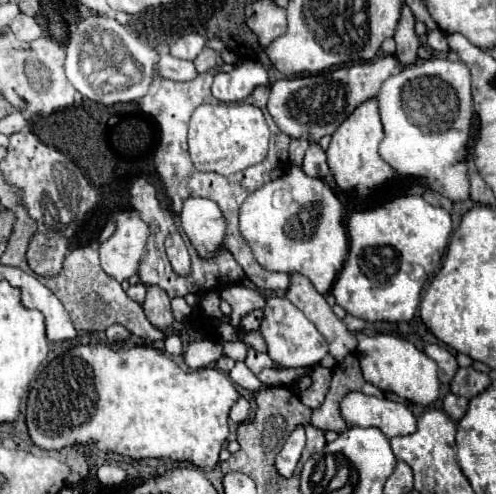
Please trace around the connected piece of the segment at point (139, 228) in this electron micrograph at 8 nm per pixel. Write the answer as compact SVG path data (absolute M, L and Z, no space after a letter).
M136 210L114 212L112 222L116 224L116 230L104 244L100 244L100 262L108 276L122 282L138 272L150 228Z

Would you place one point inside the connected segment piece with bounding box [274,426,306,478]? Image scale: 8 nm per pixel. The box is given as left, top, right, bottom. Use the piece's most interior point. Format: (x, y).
(286, 460)

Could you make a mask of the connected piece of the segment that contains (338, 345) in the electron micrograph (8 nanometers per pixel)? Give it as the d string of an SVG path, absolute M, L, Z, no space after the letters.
M298 272L290 274L290 286L284 296L296 308L300 308L306 314L306 318L318 328L318 332L328 340L330 354L338 362L342 362L346 354L356 350L356 344L358 344L356 336L348 332L344 322L332 312L326 298L312 286L312 282L306 276Z

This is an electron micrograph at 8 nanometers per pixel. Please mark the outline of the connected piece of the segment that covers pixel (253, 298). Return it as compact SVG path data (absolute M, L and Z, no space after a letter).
M234 284L234 286L228 286L220 292L220 296L232 306L232 324L238 326L240 324L240 318L246 316L248 312L256 310L256 308L262 308L266 302L262 298L262 294L256 290L256 288L250 288L250 286L244 286L244 284Z

